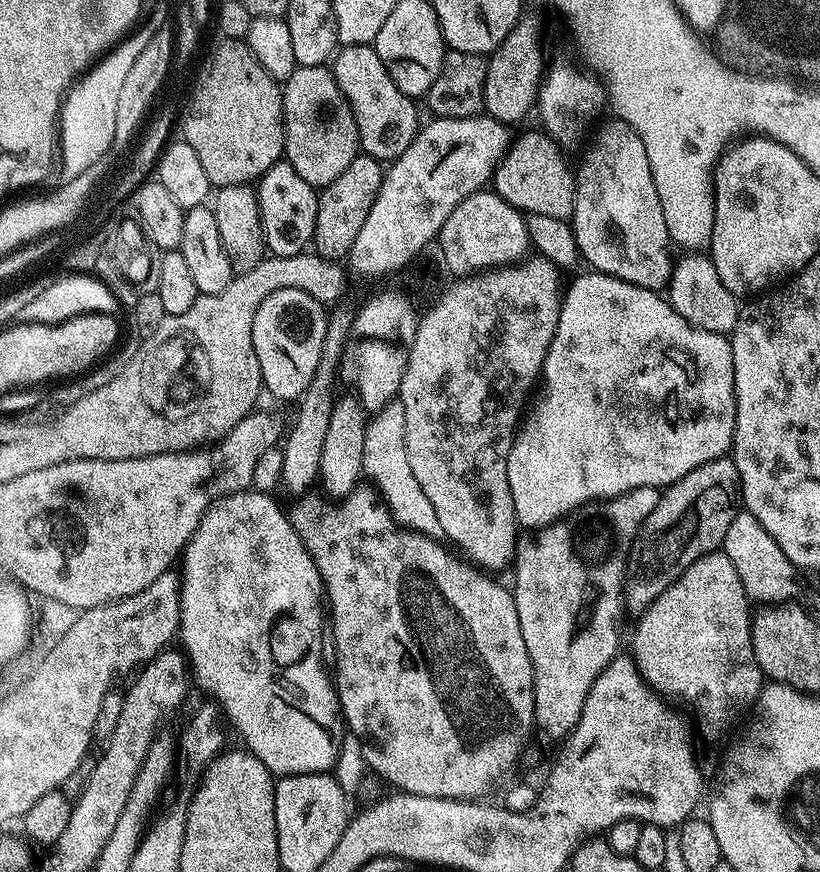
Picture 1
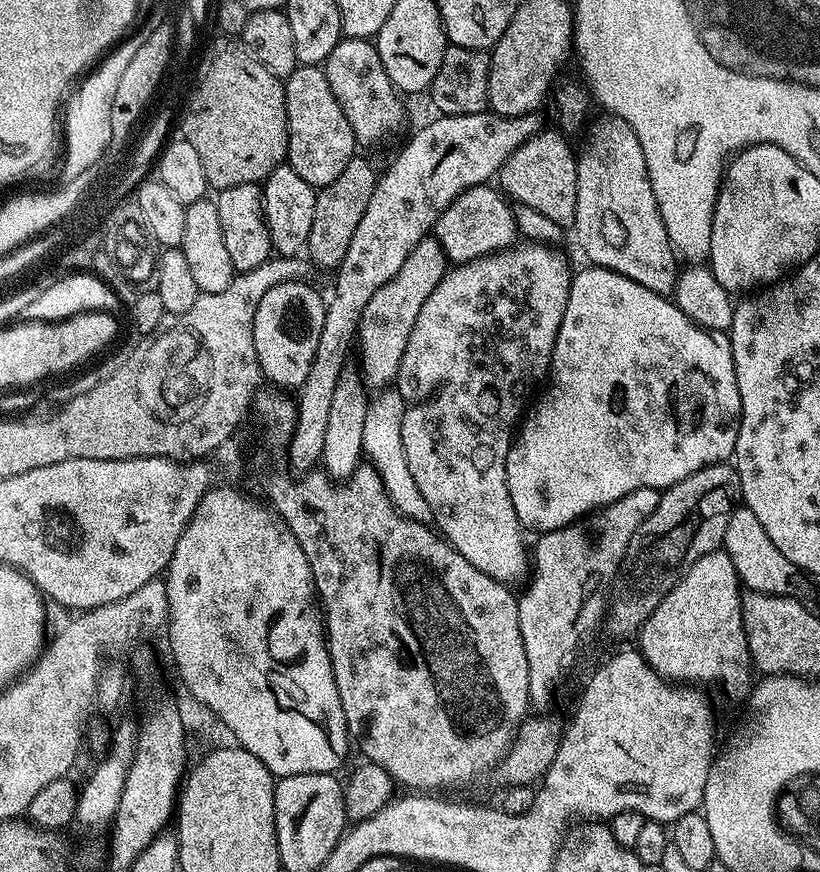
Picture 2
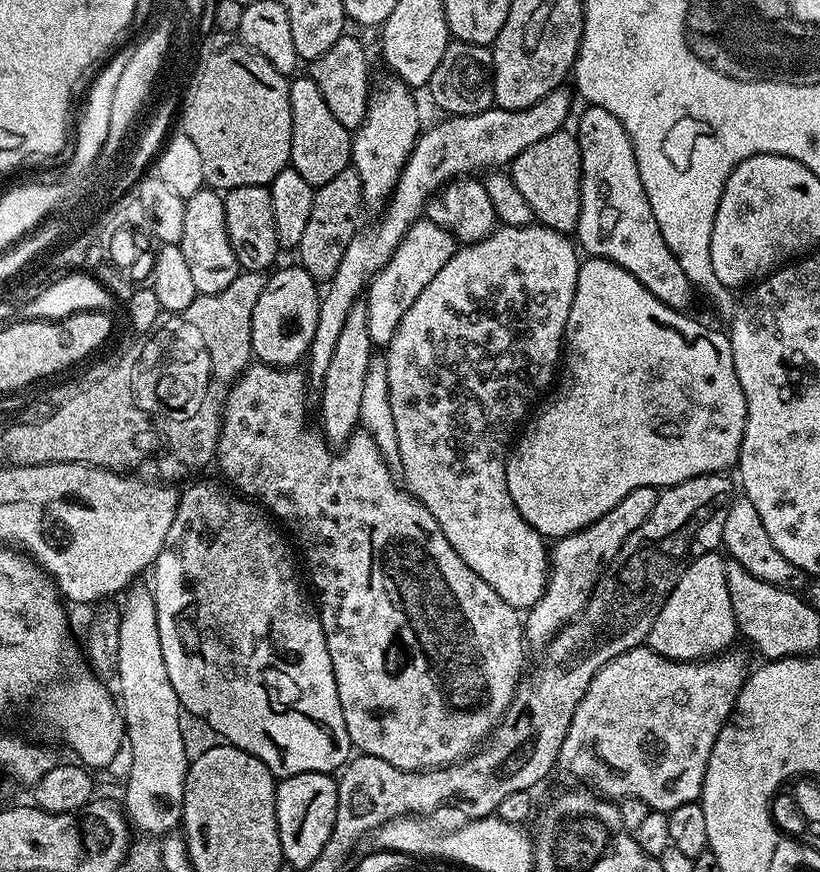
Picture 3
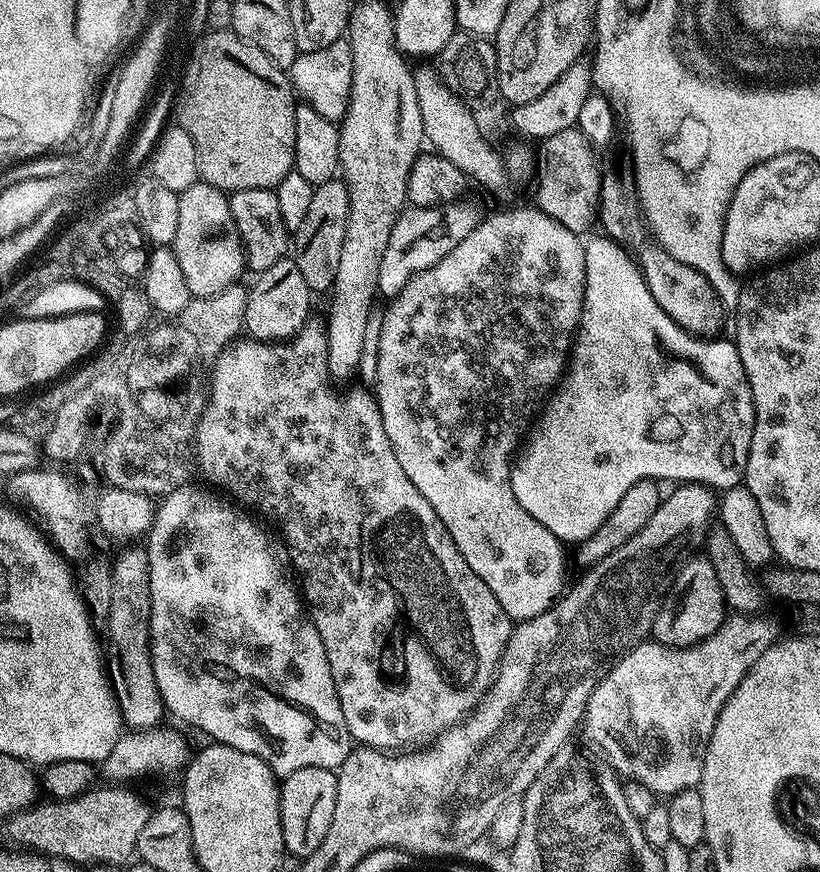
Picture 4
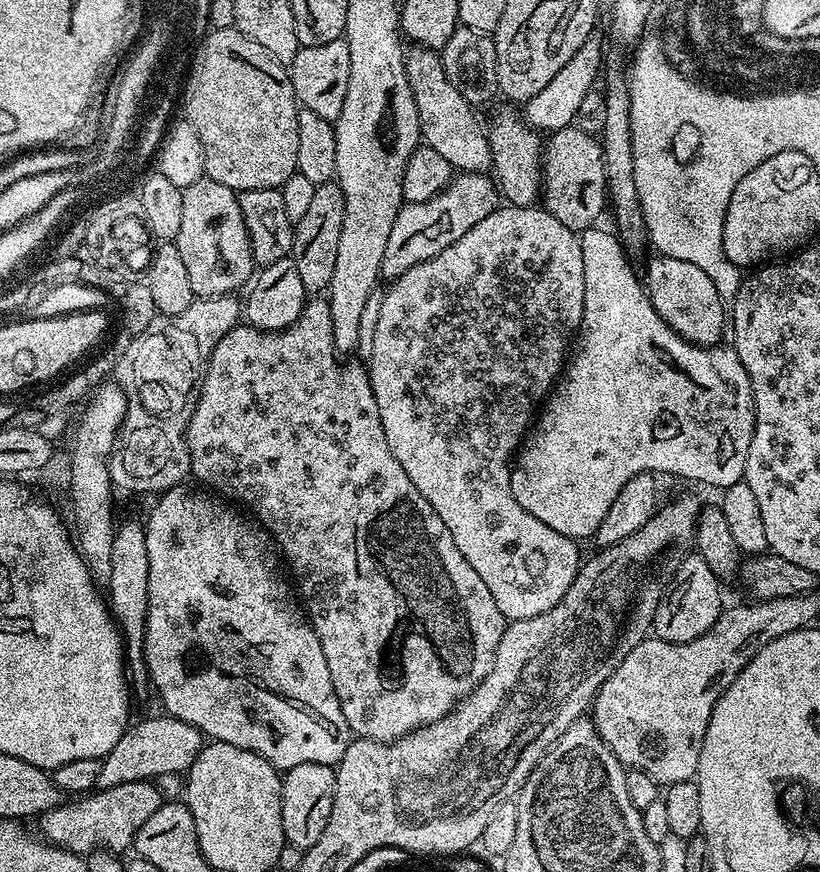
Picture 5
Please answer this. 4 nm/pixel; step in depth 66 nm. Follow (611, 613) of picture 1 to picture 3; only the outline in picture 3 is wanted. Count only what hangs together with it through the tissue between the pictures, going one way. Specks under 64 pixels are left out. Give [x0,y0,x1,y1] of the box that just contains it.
[522,488,657,649]

